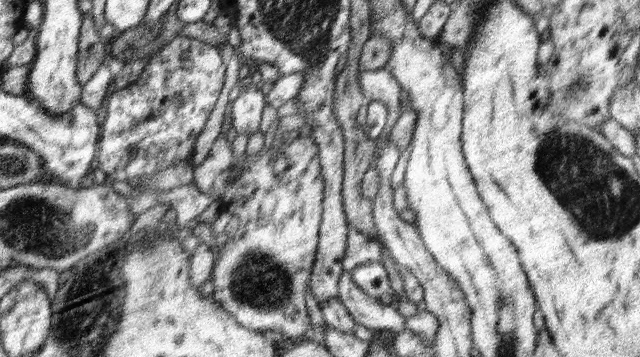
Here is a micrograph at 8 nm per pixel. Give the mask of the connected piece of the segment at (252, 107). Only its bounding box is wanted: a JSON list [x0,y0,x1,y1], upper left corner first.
[229,84,266,137]

